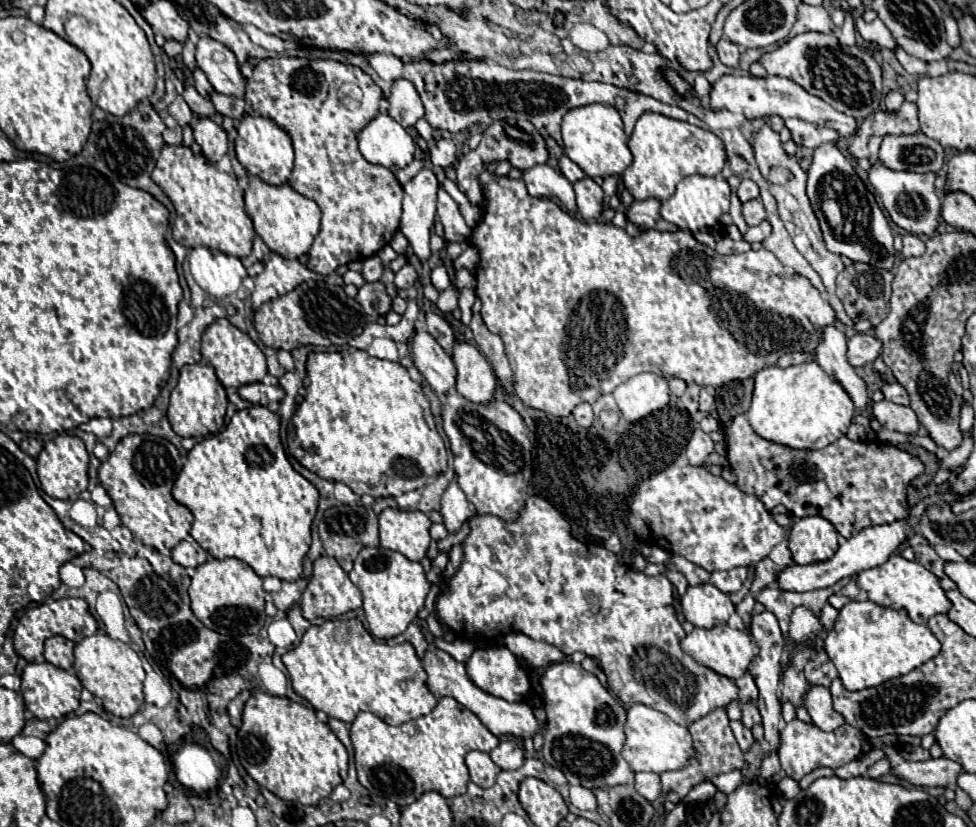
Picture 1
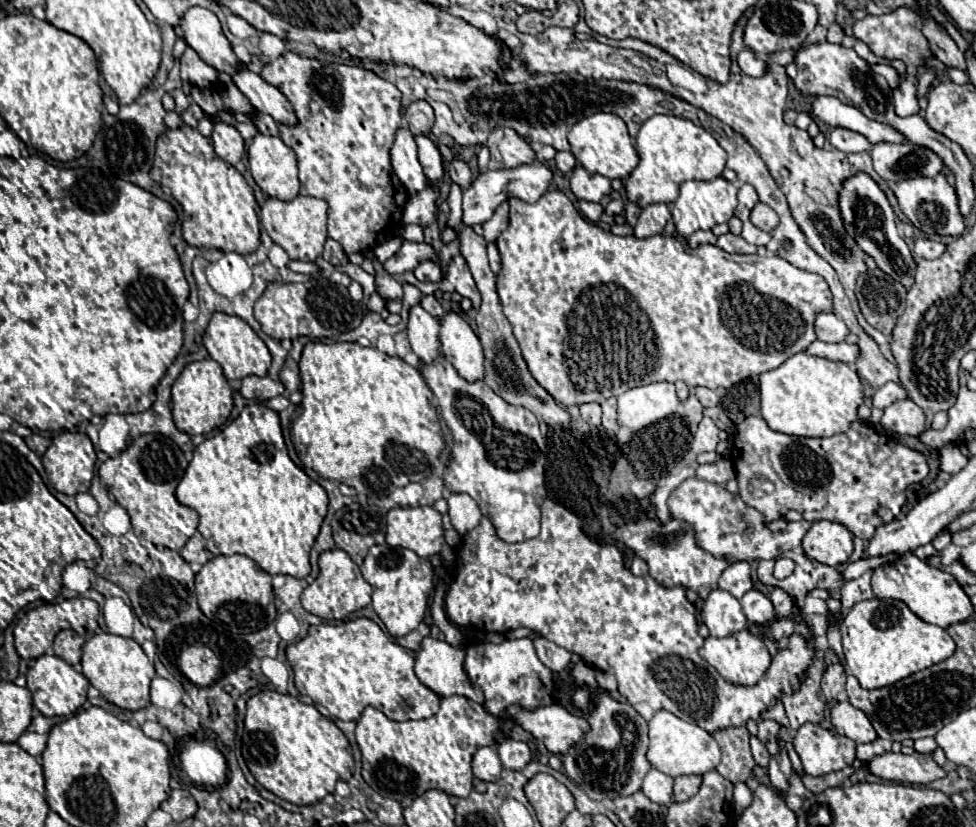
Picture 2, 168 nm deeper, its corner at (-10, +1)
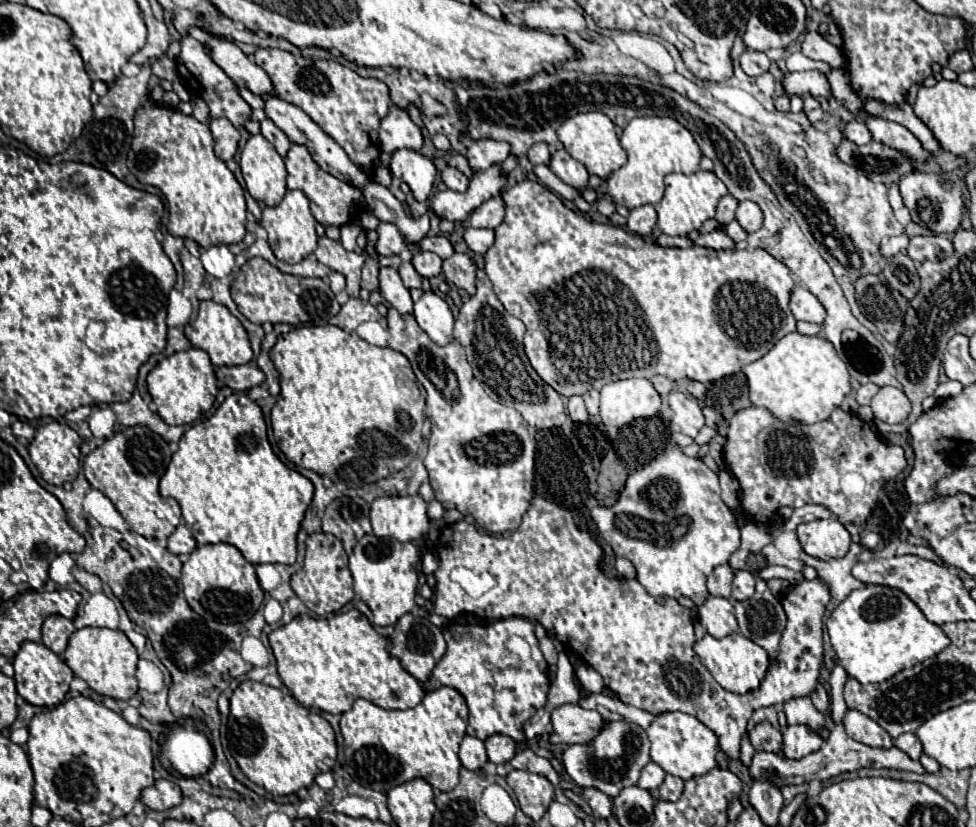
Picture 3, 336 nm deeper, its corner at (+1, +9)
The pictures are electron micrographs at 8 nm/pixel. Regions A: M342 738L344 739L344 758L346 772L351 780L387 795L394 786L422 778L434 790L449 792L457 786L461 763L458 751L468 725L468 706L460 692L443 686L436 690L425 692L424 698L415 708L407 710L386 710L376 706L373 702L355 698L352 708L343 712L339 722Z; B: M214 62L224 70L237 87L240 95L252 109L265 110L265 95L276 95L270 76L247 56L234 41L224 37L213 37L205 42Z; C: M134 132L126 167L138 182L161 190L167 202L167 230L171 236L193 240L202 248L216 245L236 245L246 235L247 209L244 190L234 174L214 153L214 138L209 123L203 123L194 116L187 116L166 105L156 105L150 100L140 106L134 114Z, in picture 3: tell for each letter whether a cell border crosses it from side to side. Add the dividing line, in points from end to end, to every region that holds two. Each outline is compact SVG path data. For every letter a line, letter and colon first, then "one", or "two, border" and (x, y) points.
A: one
B: two, border (239, 87), (243, 86), (262, 97)
C: one

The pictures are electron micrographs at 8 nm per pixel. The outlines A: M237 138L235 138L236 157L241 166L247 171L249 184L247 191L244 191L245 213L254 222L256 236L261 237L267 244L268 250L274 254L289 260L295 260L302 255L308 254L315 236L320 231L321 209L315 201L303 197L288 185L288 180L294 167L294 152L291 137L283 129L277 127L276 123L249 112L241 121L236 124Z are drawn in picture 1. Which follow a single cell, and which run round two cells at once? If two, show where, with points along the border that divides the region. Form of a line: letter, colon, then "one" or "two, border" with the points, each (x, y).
A: two, border (249, 176), (258, 176), (271, 185), (287, 184)

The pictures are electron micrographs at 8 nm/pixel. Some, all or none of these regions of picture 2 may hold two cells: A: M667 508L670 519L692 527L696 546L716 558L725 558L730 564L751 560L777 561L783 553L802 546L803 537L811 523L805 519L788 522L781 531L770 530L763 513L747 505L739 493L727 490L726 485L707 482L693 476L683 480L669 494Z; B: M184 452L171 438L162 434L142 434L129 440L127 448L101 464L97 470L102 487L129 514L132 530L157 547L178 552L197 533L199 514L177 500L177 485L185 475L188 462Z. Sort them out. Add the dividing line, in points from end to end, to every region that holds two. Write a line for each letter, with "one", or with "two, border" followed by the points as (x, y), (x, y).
A: one
B: one

